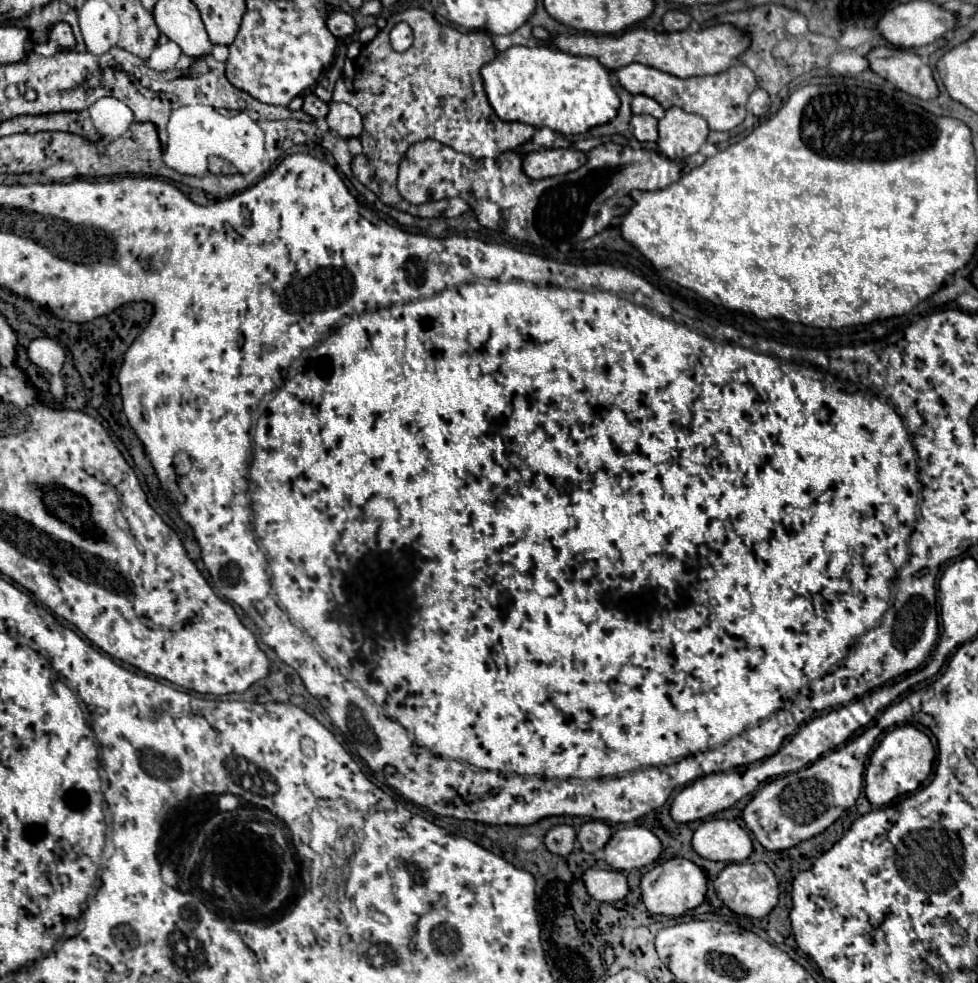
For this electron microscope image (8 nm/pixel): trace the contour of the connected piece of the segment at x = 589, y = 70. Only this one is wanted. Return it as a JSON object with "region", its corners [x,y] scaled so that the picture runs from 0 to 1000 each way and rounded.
{"region":[[[524,47],[509,53],[491,73],[511,122],[536,124],[546,130],[558,128],[573,136],[595,136],[605,128],[624,124],[634,110],[622,71],[603,57],[587,57],[560,47]]]}

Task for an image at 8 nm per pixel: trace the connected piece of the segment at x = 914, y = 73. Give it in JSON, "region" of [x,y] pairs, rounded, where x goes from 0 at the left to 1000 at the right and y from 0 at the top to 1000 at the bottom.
{"region":[[[900,47],[890,51],[885,55],[885,61],[892,73],[912,83],[916,90],[930,98],[943,102],[959,98],[959,87],[953,79],[951,67],[945,65],[935,53],[914,47]]]}

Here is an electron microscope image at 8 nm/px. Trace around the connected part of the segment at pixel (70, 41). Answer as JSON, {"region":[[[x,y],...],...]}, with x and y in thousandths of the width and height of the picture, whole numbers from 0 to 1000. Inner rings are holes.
{"region":[[[59,22],[49,31],[49,41],[59,43],[63,49],[76,49],[78,41],[74,35],[74,28],[67,22]]]}

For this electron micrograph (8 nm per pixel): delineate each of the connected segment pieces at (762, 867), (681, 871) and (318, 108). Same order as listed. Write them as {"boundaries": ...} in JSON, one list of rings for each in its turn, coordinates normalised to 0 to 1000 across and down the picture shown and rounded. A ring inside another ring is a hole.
{"boundaries":[[[[751,877],[744,879],[734,893],[730,895],[732,911],[753,930],[761,930],[767,934],[779,934],[783,932],[793,920],[796,920],[796,897],[789,889],[789,885],[781,877],[765,879],[765,877]]],[[[687,873],[661,887],[654,895],[654,905],[656,905],[656,918],[663,928],[695,934],[703,926],[710,926],[712,922],[718,920],[722,911],[722,889],[701,873]]],[[[315,96],[315,98],[311,100],[309,112],[311,112],[313,116],[317,116],[319,120],[333,120],[333,116],[335,116],[335,106],[329,104],[327,100],[323,100],[321,96]]]]}

